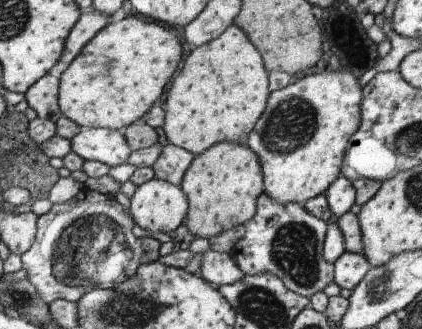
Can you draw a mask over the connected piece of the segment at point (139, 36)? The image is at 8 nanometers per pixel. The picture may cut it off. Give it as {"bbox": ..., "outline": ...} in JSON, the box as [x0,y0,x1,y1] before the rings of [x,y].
{"bbox":[59,16,181,130],"outline":[[[128,16],[109,23],[79,52],[59,81],[62,114],[81,128],[119,130],[138,121],[163,94],[181,62],[179,38],[156,22]]]}

